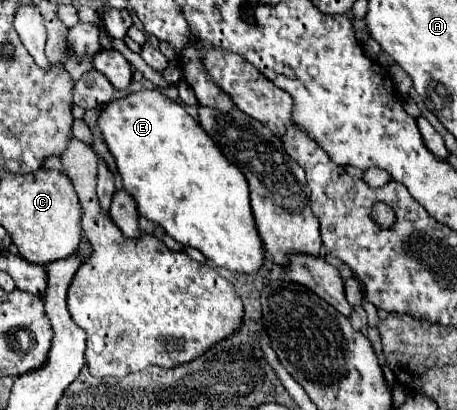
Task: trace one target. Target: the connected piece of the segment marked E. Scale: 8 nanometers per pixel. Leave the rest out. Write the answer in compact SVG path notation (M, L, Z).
M157 89L137 91L107 103L99 113L97 129L101 131L101 137L117 163L123 189L135 199L139 215L161 225L167 235L171 235L181 245L199 249L217 267L239 273L259 271L263 265L263 245L249 207L247 179L221 155L213 139L209 139L201 125L183 109L183 105Z

